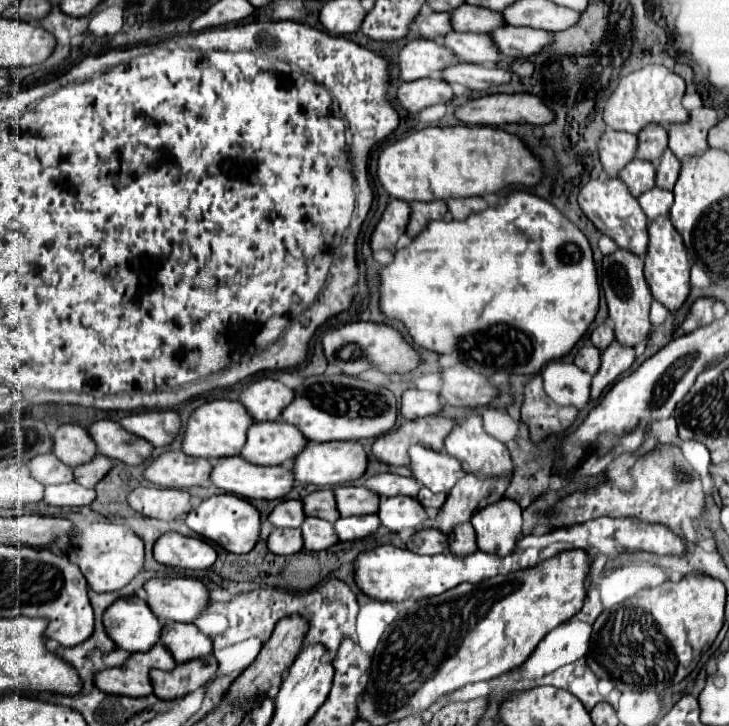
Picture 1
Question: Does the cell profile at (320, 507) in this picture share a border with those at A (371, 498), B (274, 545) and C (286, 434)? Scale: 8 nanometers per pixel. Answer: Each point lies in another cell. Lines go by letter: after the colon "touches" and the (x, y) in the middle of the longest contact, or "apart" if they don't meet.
A: touches (336, 502)
B: apart
C: apart

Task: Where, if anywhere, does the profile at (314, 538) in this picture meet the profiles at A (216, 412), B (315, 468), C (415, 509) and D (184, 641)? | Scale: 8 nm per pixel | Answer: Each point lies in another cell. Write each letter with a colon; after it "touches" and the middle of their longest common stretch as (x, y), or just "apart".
A: apart
B: apart
C: apart
D: apart

